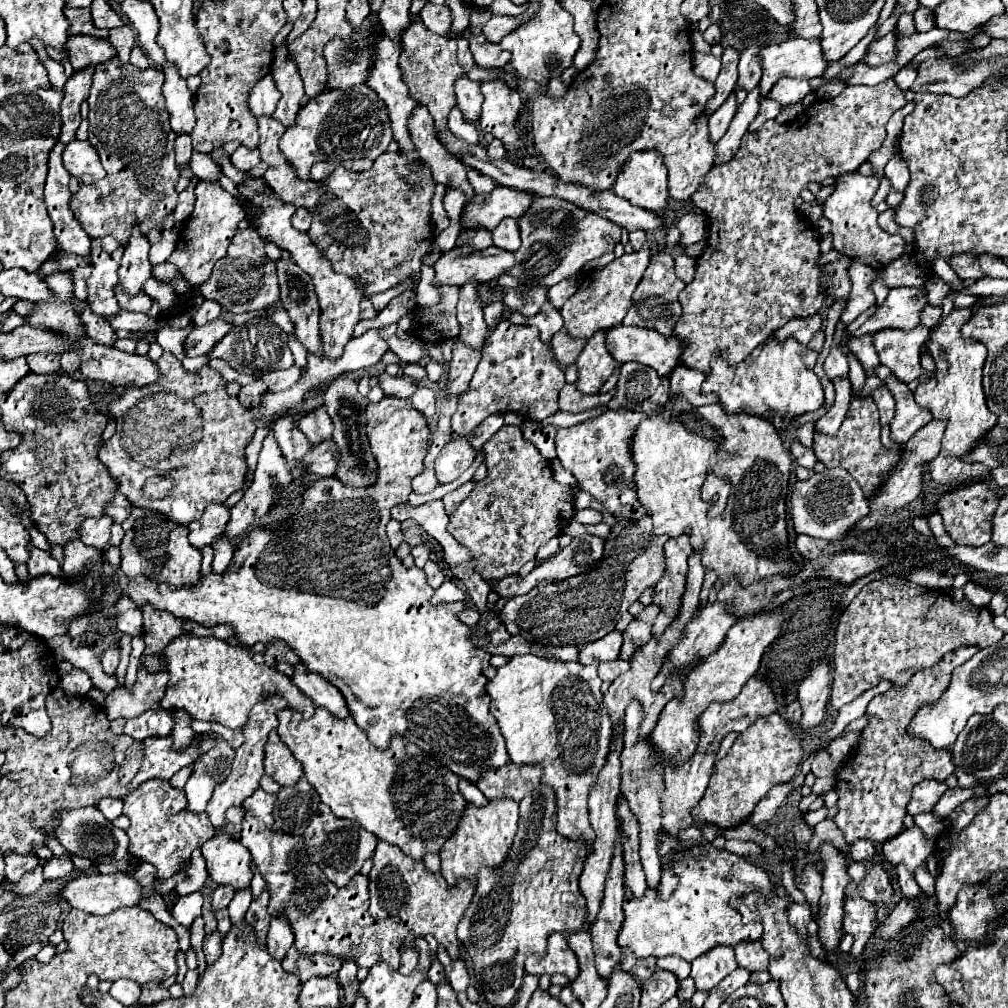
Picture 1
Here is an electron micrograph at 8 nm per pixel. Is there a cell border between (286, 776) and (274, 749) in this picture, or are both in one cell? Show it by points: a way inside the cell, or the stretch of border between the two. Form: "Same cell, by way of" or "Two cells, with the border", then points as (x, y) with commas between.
Same cell, by way of (277, 762)

